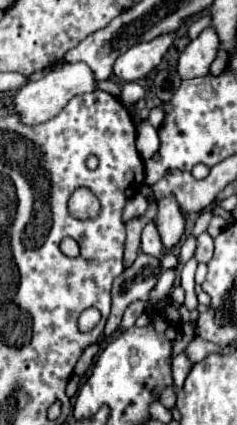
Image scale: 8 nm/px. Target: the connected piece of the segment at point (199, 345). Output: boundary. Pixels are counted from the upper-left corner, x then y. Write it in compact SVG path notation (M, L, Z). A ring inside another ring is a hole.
M196 336L184 350L184 354L188 356L190 364L194 366L194 362L202 362L202 358L206 358L206 354L212 354L216 350L216 346L212 342L206 342L204 338Z

